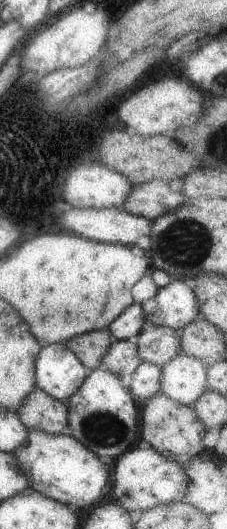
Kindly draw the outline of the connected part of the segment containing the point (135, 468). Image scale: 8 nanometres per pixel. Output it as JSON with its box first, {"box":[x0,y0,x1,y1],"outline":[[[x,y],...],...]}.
{"box":[111,445,188,513],"outline":[[[137,445],[130,450],[126,450],[124,454],[120,454],[111,464],[112,484],[114,484],[114,500],[118,506],[125,508],[131,513],[154,508],[162,504],[170,504],[170,502],[188,501],[188,476],[184,465],[178,464],[173,460],[164,458],[162,454],[158,454],[152,447],[149,449],[141,449]]]}

